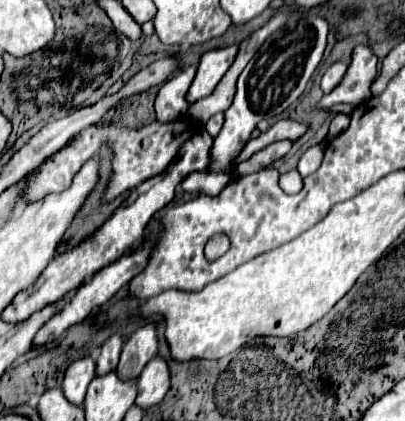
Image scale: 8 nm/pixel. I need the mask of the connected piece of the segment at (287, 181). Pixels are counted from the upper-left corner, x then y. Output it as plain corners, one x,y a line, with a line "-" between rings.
290,170
290,172
280,176
280,186
284,192
296,194
302,188
302,176
298,174
298,170

